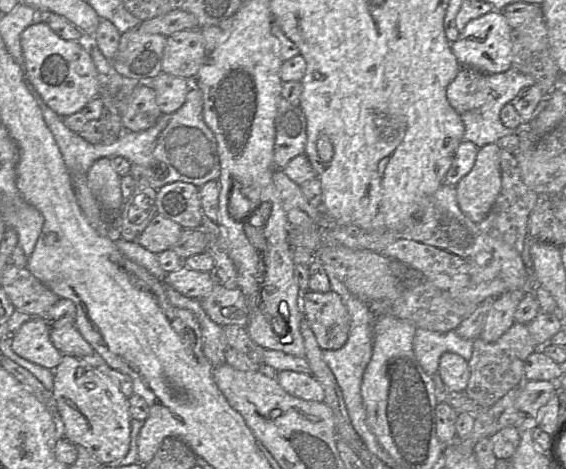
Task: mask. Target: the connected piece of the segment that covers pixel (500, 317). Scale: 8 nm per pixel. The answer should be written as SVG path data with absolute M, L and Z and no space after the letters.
M523 290L503 293L495 298L490 308L480 338L488 343L497 341L514 323L518 304L528 294Z

